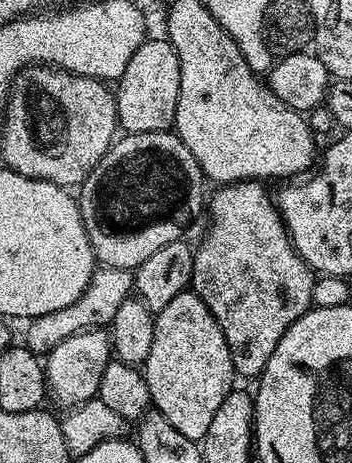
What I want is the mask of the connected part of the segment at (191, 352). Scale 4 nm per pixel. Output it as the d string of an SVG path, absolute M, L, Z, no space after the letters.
M191 289L173 297L173 301L169 301L169 305L165 305L165 309L161 309L155 315L153 349L149 349L149 357L147 362L142 364L141 370L147 378L154 410L169 417L169 425L173 425L173 429L185 433L185 437L196 441L202 441L205 433L209 433L209 424L213 422L221 401L225 401L225 397L237 382L225 333L221 333L221 325L217 325L205 301L201 301L201 297Z

